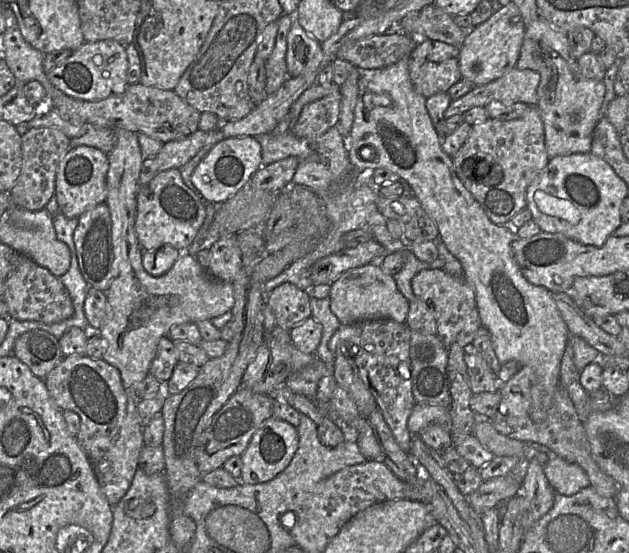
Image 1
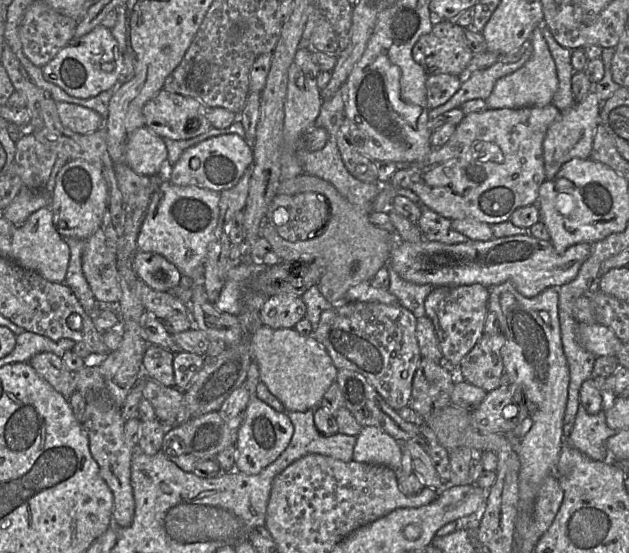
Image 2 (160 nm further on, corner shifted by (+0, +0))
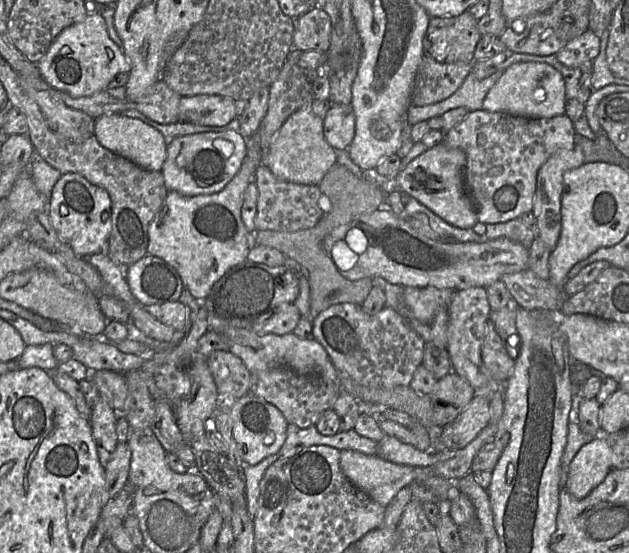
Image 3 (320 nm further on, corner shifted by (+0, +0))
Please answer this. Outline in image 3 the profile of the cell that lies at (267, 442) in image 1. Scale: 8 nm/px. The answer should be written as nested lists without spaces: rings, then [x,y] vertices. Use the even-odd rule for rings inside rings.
[[[252,393],[244,395],[232,404],[230,416],[238,452],[246,466],[260,463],[282,447],[286,439],[288,423],[279,409],[263,398]]]

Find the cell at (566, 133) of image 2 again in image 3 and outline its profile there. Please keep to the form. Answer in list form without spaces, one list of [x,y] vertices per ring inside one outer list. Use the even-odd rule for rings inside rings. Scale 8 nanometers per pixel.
[[[575,145],[572,150],[559,150],[553,154],[541,167],[537,176],[534,194],[533,214],[536,218],[535,237],[539,237],[552,250],[556,247],[562,227],[561,196],[563,191],[563,176],[566,171],[579,168],[585,164],[582,149]]]

